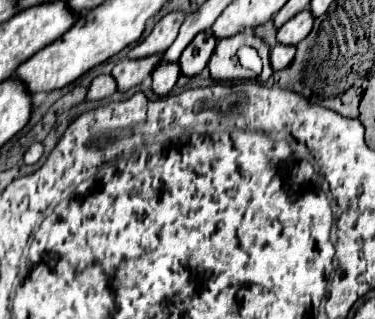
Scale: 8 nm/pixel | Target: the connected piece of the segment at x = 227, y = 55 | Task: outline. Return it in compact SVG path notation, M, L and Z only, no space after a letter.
M239 32L231 38L223 38L219 40L211 60L209 60L209 70L211 70L211 78L213 80L243 80L243 78L257 78L257 74L253 74L251 70L245 70L235 52L239 46L249 44L249 46L265 46L265 42L261 38L257 38L253 32Z

